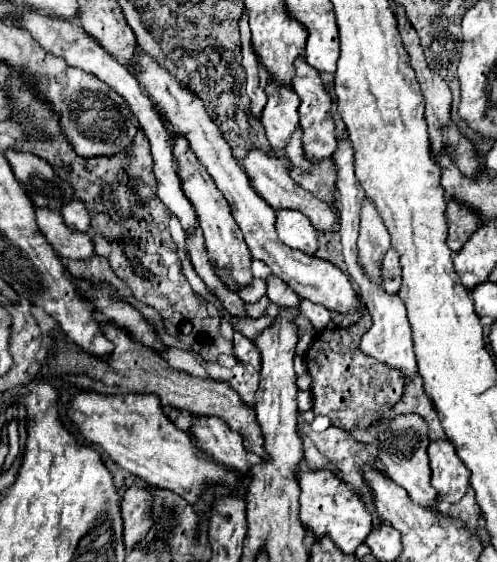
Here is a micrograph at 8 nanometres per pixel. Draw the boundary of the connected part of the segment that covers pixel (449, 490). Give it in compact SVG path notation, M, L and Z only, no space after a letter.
M434 440L428 446L432 466L432 486L438 490L440 502L458 502L470 484L470 472L458 460L456 448L448 440Z

